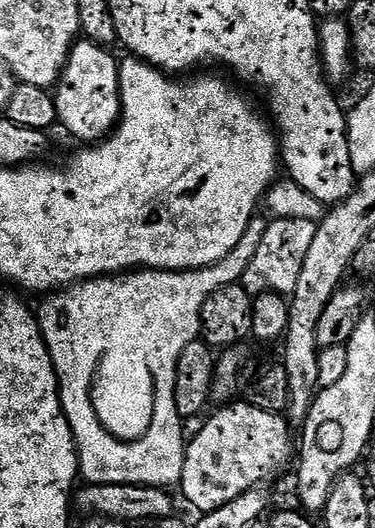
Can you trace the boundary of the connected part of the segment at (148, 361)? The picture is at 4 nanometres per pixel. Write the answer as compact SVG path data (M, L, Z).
M256 217L251 220L249 229L245 229L245 237L241 237L241 241L237 243L237 249L233 249L233 253L229 253L229 257L225 257L221 261L217 261L211 267L202 267L196 271L149 271L146 269L136 269L130 273L120 273L114 277L100 277L98 279L89 279L82 283L74 284L66 289L60 289L50 296L51 299L44 305L40 311L37 311L39 321L39 330L43 333L43 340L47 343L47 348L51 355L105 355L101 359L95 361L95 365L105 365L107 367L115 367L113 373L109 375L117 375L117 373L125 373L125 367L129 365L129 357L133 357L133 365L141 371L147 369L149 373L155 372L155 378L159 382L159 401L157 401L157 411L159 417L155 419L154 435L156 440L151 445L145 445L148 448L147 457L127 457L127 467L121 467L121 471L101 471L101 483L139 483L142 487L161 487L171 489L171 486L178 484L183 478L183 457L185 454L185 435L183 439L184 420L180 419L179 414L175 412L175 370L177 369L177 361L181 349L185 349L185 345L196 342L200 338L201 328L199 318L201 317L201 309L205 305L205 301L213 293L217 293L217 289L227 287L231 283L239 283L242 280L245 269L249 269L249 261L253 261L253 253L257 253L257 249L261 245L261 237L265 237L265 229L268 220L262 217Z

